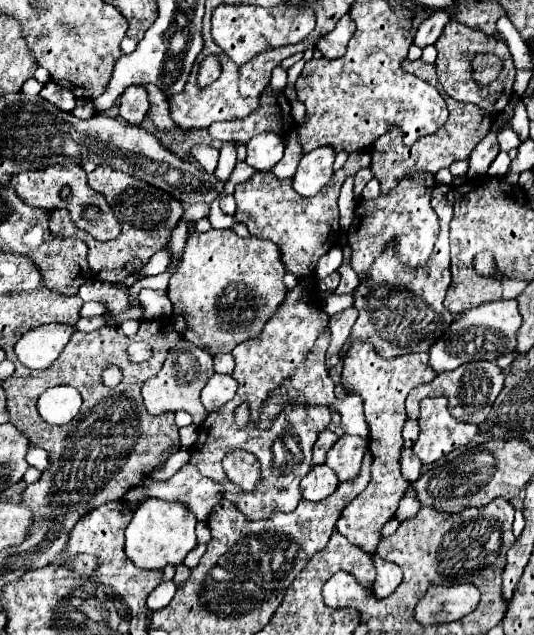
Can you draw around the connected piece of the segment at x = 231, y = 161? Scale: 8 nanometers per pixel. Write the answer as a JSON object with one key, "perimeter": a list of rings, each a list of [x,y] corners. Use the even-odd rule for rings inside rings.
{"perimeter":[[[227,143],[219,151],[218,167],[214,173],[220,175],[222,179],[228,179],[234,171],[234,165],[237,161],[237,150],[234,143]]]}

